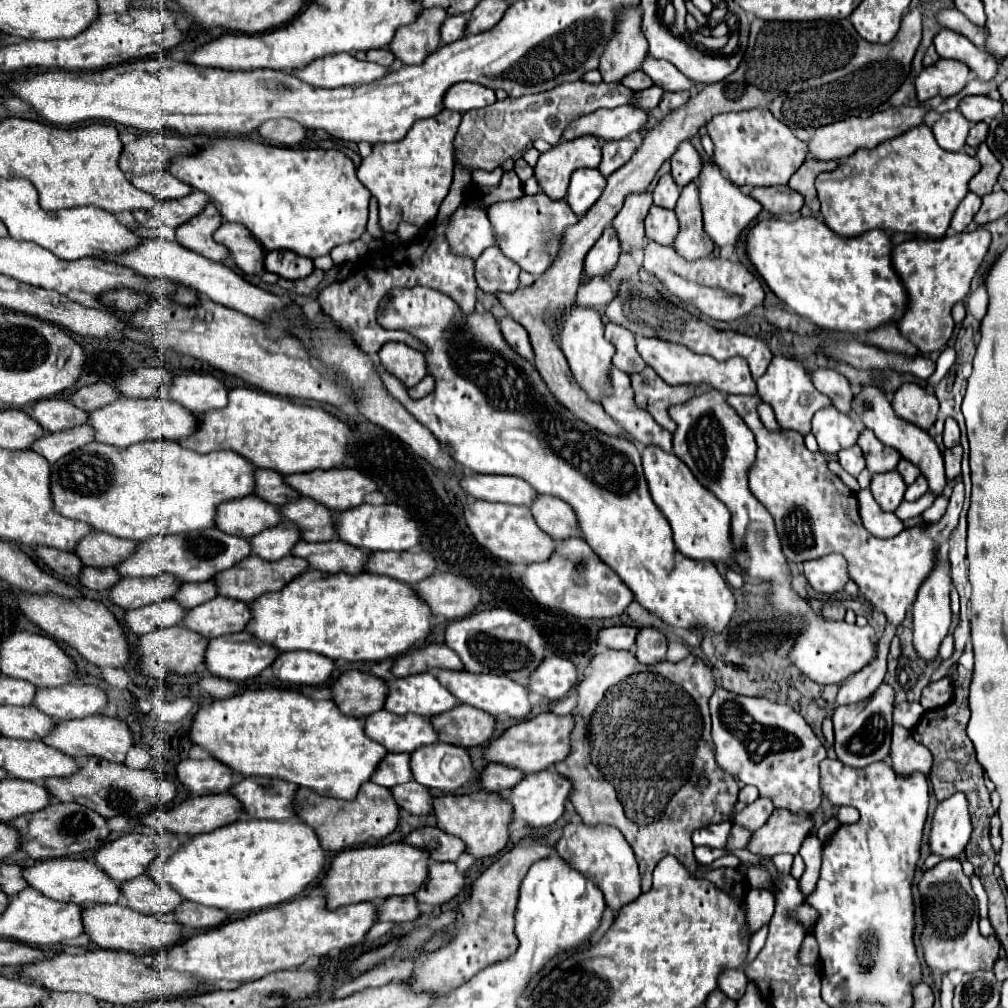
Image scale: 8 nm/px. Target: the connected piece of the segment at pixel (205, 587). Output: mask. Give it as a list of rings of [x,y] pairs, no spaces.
[[[215,579],[205,581],[205,583],[185,583],[179,593],[175,595],[175,599],[183,605],[183,607],[197,607],[201,603],[207,603],[211,599],[215,599],[219,595],[219,587],[215,583]]]

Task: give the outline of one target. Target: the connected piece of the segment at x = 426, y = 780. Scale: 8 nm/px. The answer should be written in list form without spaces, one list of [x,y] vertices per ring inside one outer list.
[[[433,743],[413,751],[411,771],[417,783],[443,793],[455,793],[477,781],[467,749],[449,743]]]

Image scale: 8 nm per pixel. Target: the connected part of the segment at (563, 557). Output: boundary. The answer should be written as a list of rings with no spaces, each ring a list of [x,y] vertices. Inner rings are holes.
[[[565,539],[557,545],[557,551],[543,563],[533,563],[523,573],[525,587],[535,595],[541,605],[563,609],[581,619],[603,619],[623,615],[633,601],[631,589],[615,575],[583,539]]]

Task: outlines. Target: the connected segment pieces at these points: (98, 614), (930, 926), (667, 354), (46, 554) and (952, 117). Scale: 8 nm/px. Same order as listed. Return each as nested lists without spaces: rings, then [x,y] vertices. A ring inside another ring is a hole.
[[[19,595],[19,605],[29,621],[37,623],[47,635],[55,637],[57,641],[63,641],[77,649],[87,661],[91,661],[97,667],[125,669],[133,659],[131,645],[123,625],[101,601],[93,599],[67,601],[57,599],[55,595]]]
[[[943,859],[933,869],[927,869],[923,873],[923,879],[919,881],[919,893],[925,911],[925,931],[921,935],[921,943],[927,967],[931,971],[939,969],[941,973],[953,969],[961,969],[965,973],[993,969],[1001,943],[995,937],[983,937],[979,933],[977,899],[971,889],[969,877],[963,873],[961,861]]]
[[[637,337],[637,351],[643,357],[643,361],[655,369],[655,373],[669,385],[699,385],[707,383],[717,391],[723,391],[727,395],[755,395],[757,387],[749,373],[749,367],[745,359],[733,357],[729,361],[717,361],[711,355],[699,355],[689,351],[687,347],[681,347],[679,343],[669,343],[665,339],[653,339],[653,337]]]
[[[39,547],[37,557],[45,565],[49,565],[57,575],[69,577],[69,579],[77,579],[85,567],[81,563],[81,559],[77,559],[75,553],[67,553],[67,551],[59,551],[59,549],[51,549],[51,547]]]
[[[947,111],[939,117],[939,121],[931,127],[937,143],[945,151],[961,151],[971,129],[971,123],[959,111]]]

